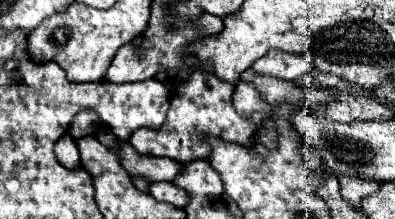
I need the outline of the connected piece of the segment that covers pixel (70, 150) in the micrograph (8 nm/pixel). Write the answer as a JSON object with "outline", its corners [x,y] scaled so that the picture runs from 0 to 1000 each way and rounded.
{"outline":[[[162,607],[147,653],[137,662],[137,699],[142,699],[142,726],[152,753],[162,753],[167,772],[192,772],[203,763],[203,699],[197,699],[197,671],[192,671],[192,644]]]}

